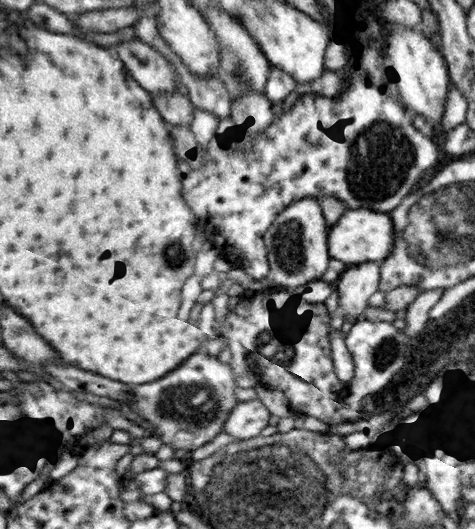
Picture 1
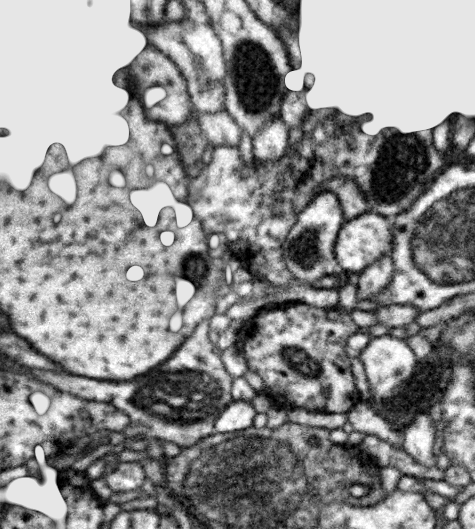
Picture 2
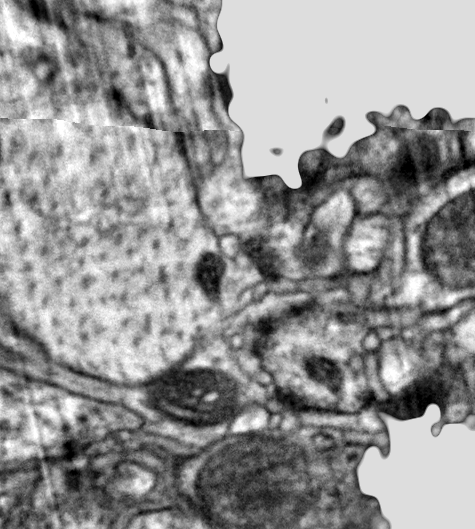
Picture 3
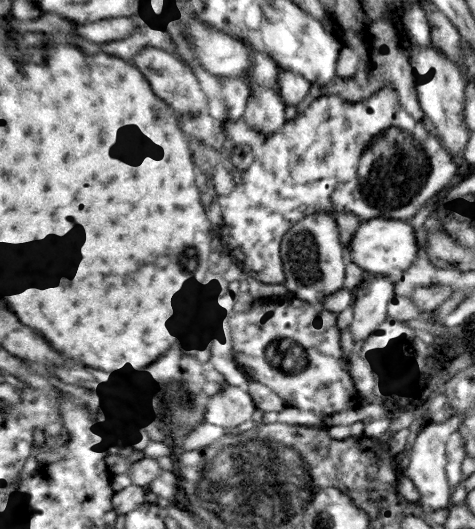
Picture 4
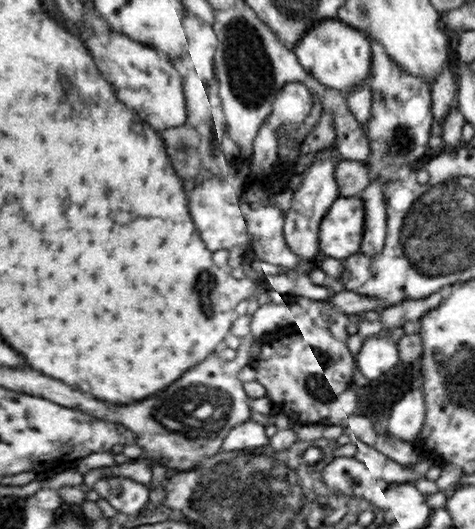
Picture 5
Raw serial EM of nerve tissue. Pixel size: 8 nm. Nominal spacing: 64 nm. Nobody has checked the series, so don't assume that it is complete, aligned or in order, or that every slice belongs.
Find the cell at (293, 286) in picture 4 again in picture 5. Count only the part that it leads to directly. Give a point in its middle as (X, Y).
(320, 188)

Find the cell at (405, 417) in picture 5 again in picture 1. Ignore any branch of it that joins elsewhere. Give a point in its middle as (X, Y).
(441, 475)

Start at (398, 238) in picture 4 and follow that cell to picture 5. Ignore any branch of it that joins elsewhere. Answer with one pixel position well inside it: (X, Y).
(341, 233)

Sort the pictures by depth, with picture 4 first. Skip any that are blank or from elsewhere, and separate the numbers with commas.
4, 1, 2, 3, 5

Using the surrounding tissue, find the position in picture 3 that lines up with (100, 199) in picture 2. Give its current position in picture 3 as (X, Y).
(113, 200)

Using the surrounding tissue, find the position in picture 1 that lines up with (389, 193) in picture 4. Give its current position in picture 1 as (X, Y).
(374, 185)

